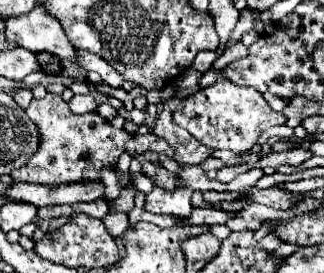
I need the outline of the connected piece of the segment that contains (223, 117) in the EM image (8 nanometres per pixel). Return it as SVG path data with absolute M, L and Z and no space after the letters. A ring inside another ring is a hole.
M220 79L214 85L188 95L182 107L173 112L173 119L176 125L184 127L194 139L204 143L206 147L230 149L234 153L250 151L262 131L284 123L284 115L272 111L256 89L236 87L236 83L228 83L228 79Z

